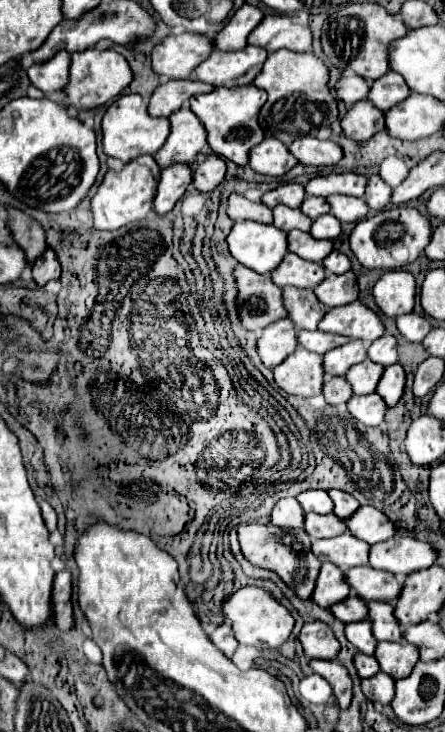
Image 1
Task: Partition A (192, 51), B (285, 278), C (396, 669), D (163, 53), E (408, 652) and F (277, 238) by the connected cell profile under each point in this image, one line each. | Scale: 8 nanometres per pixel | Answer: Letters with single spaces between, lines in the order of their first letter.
A D
B
C E
F

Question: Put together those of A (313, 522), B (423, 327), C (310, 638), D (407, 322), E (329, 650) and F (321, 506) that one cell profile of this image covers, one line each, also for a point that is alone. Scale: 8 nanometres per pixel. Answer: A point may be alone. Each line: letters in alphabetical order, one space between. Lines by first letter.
A
B D
C E
F

